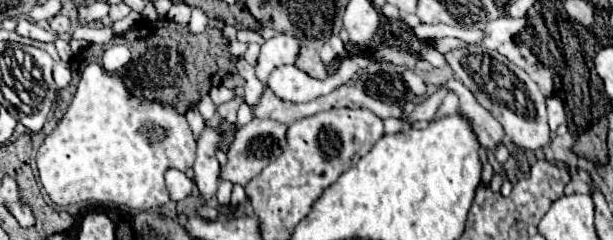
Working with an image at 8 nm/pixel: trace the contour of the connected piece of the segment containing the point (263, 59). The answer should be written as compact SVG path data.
M277 34L269 38L261 46L261 56L255 66L255 74L261 82L267 82L267 76L271 74L273 68L283 66L283 64L295 64L297 54L299 54L301 42L295 36L289 34Z

